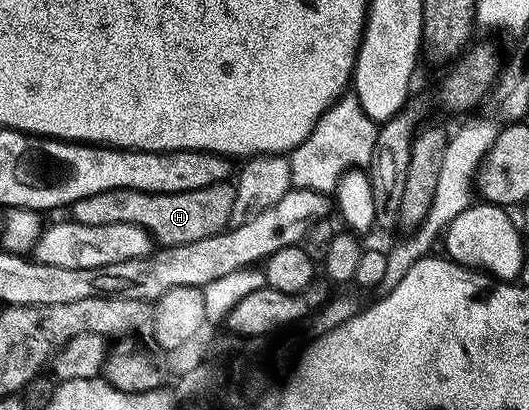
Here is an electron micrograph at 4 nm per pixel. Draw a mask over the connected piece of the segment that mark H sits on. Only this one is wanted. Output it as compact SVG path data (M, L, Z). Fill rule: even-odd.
M230 182L204 186L204 190L188 190L176 194L121 188L80 198L80 202L69 205L68 212L74 221L84 226L135 224L149 232L159 245L171 248L184 246L184 242L200 242L200 238L212 238L212 234L225 232L230 224L235 202L236 190Z

